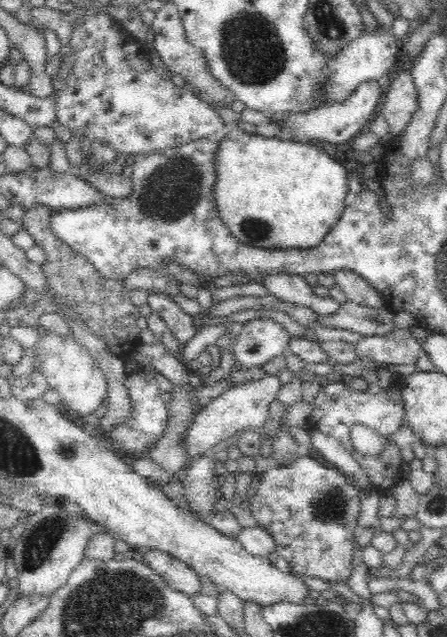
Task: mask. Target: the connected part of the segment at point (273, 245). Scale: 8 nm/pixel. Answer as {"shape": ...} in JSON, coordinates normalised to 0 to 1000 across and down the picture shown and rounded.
{"shape":[[[537,204],[510,207],[479,250],[483,286],[479,312],[488,341],[515,369],[541,385],[591,391],[689,391],[711,386],[763,345],[781,283],[770,261],[720,228],[671,226],[640,217],[559,212]]]}

